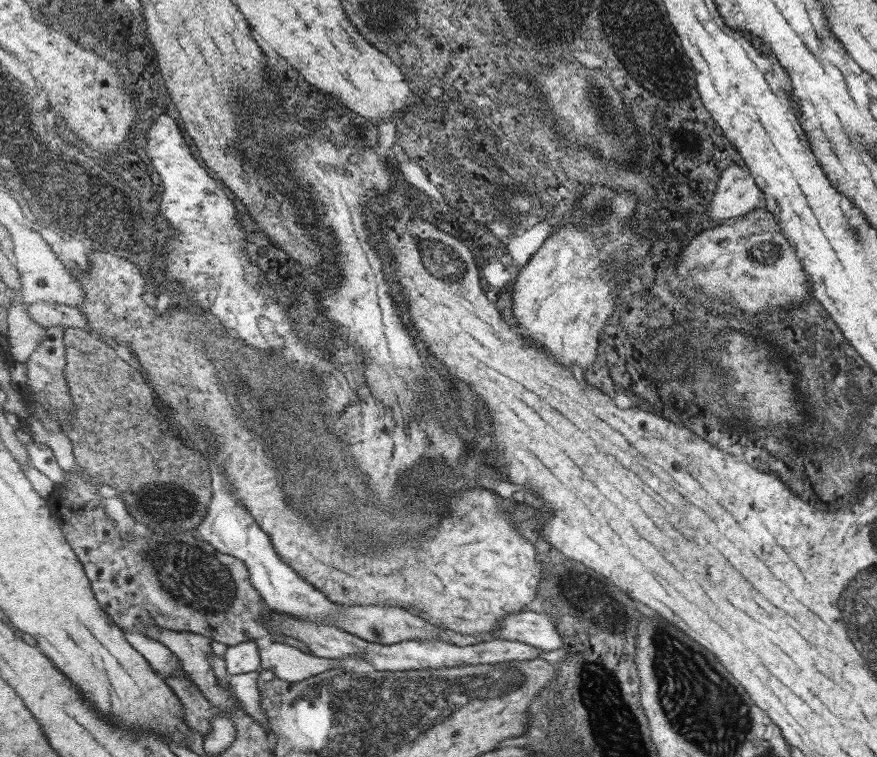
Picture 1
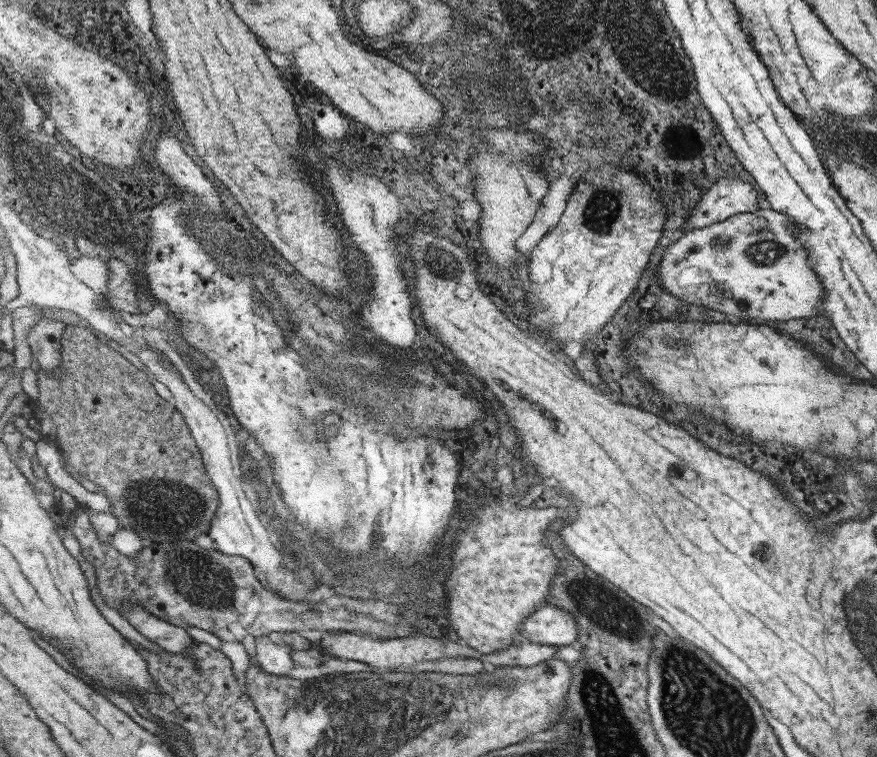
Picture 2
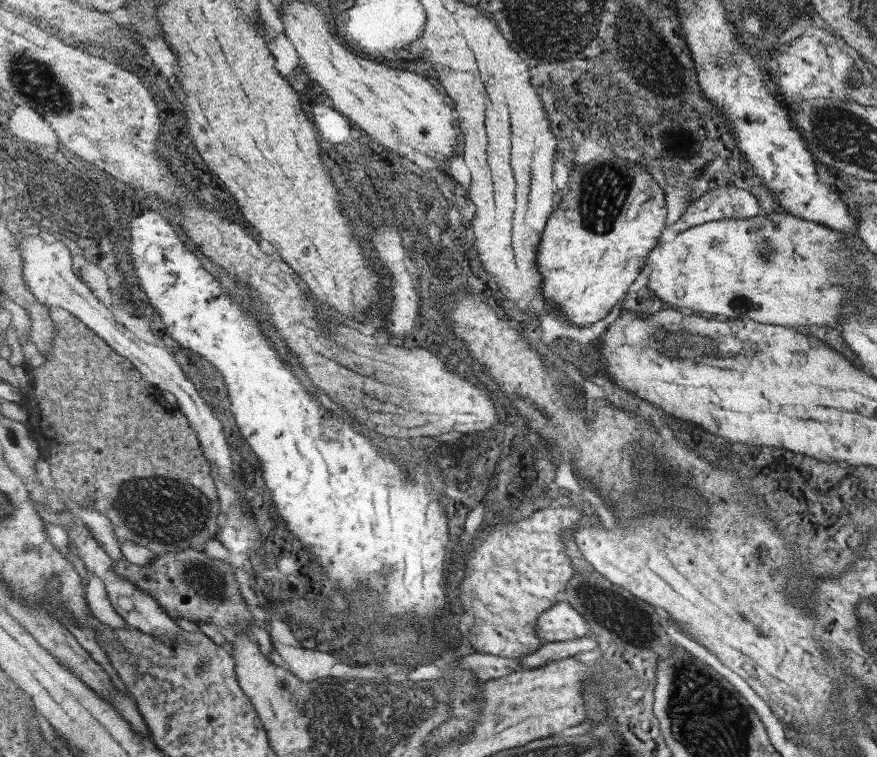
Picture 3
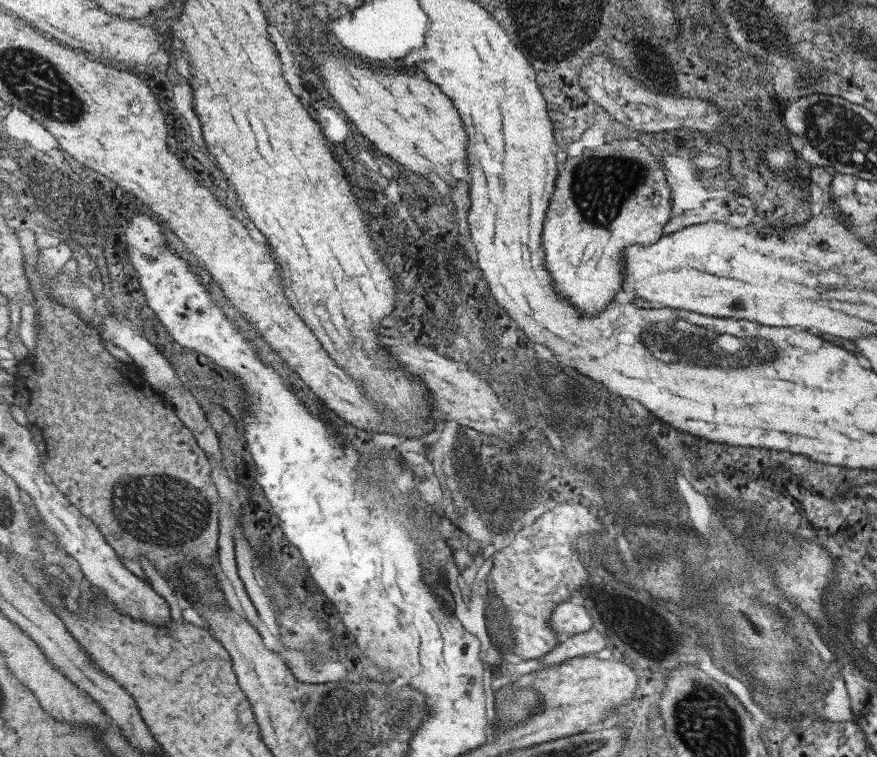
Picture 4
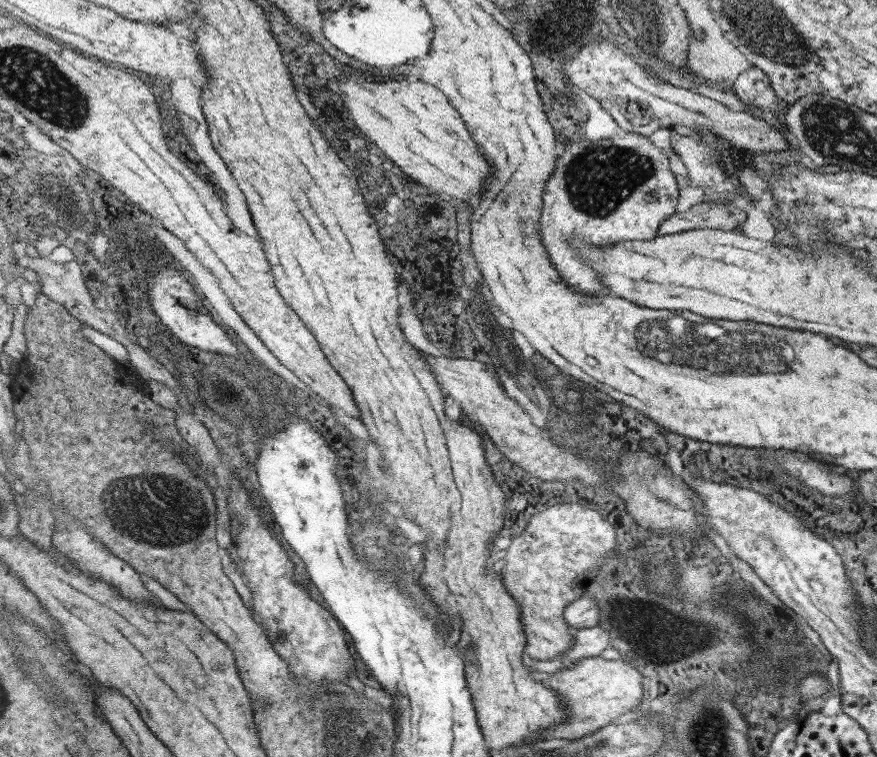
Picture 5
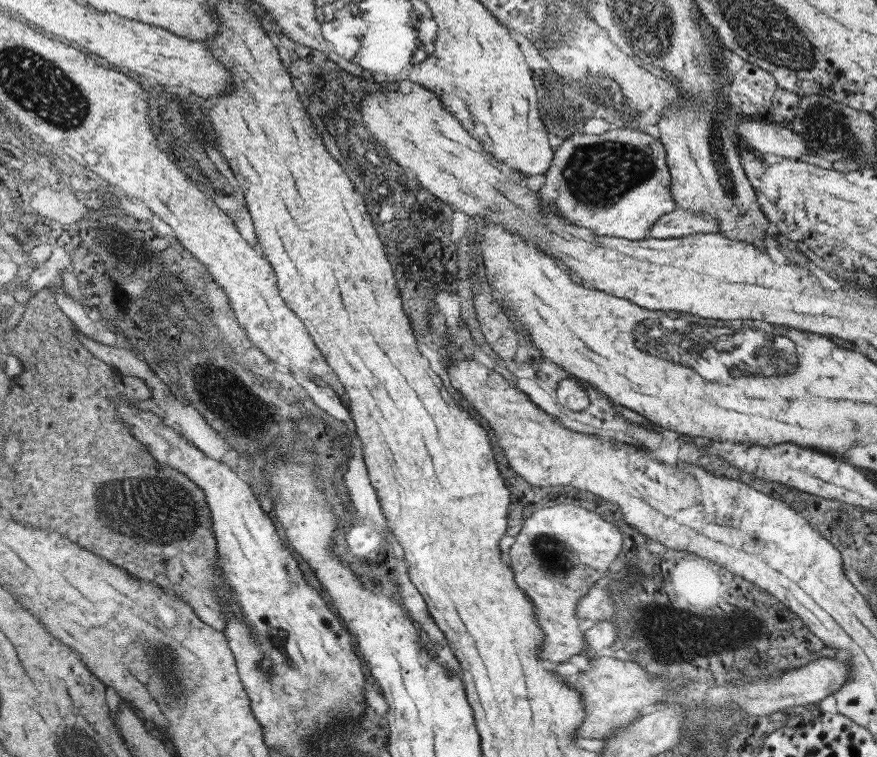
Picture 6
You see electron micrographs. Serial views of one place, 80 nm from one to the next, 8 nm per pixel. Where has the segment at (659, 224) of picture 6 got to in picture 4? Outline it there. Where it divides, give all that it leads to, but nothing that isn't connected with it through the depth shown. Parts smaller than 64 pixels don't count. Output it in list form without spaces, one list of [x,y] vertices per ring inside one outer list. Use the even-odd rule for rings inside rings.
[[[734,196],[733,199],[707,199],[695,210],[673,217],[665,225],[665,235],[673,234],[684,228],[705,222],[724,222],[731,228],[750,224],[754,215],[754,204],[745,196]]]

